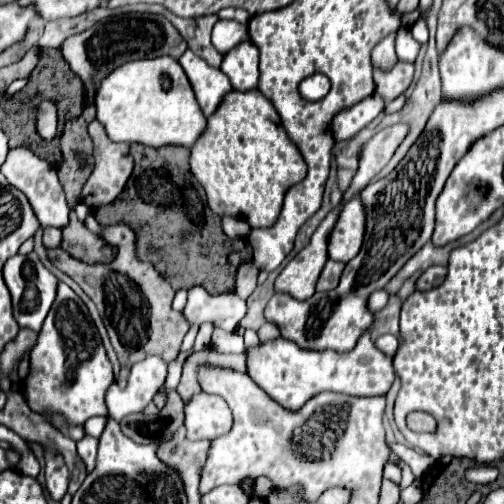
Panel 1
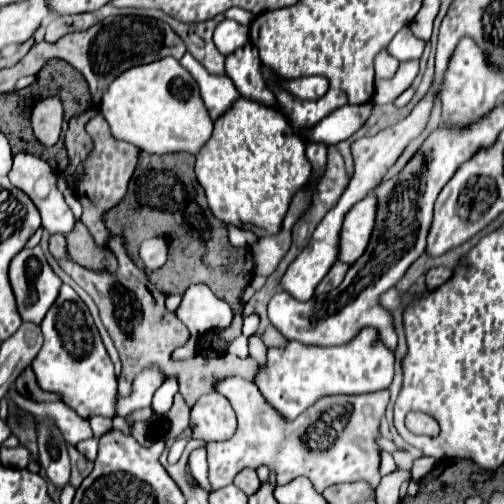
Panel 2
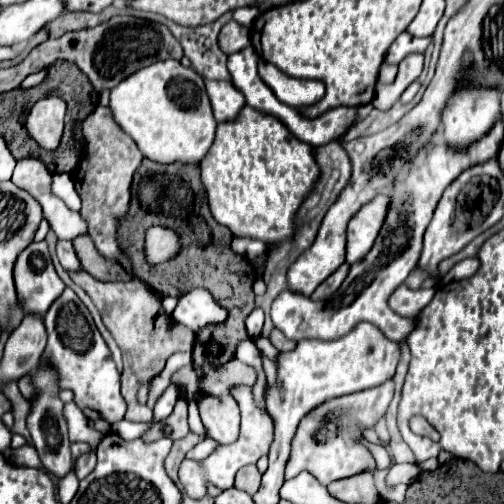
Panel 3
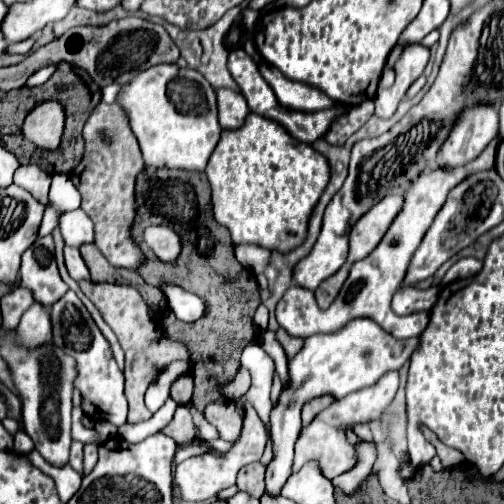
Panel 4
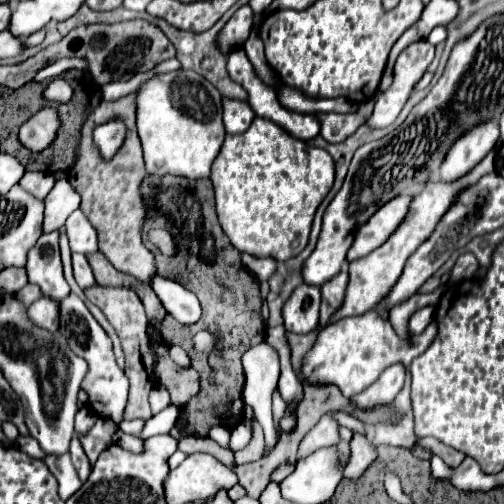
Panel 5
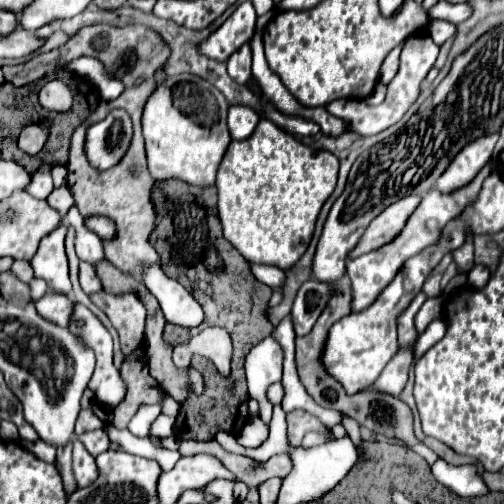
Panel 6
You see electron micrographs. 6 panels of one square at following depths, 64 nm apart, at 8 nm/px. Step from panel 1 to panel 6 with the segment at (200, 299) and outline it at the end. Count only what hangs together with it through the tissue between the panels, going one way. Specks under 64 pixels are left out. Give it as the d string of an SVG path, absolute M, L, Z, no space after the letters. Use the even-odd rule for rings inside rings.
M150 264L142 268L142 284L160 302L160 308L168 322L188 328L202 324L204 316L200 304L184 286L168 278L160 264Z

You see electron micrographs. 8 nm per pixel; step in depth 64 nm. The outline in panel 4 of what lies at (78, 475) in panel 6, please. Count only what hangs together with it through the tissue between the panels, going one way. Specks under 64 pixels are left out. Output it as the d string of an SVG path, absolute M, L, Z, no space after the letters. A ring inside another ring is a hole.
M72 442L72 450L70 450L70 464L76 472L82 472L82 442Z

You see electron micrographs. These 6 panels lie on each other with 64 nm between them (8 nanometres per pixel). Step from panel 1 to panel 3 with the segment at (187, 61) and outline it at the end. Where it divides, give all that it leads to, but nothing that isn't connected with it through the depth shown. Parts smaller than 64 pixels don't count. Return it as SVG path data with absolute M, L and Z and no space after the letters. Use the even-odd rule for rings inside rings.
M206 80L206 88L208 88L208 96L212 100L216 122L236 120L240 110L246 104L242 92L228 82L208 82Z

